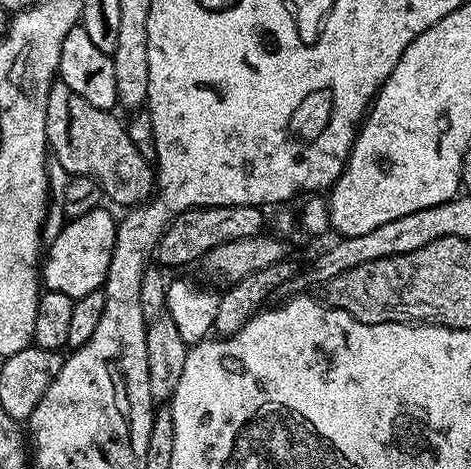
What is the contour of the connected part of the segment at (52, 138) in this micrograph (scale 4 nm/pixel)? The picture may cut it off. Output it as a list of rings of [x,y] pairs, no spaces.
[[[60,79],[53,82],[47,95],[47,111],[45,112],[45,130],[47,131],[48,152],[52,160],[57,161],[69,174],[75,177],[90,177],[99,183],[102,194],[109,197],[117,205],[136,207],[146,204],[155,193],[155,169],[131,143],[129,130],[124,120],[116,117],[116,112],[91,107],[87,99],[79,99]]]

